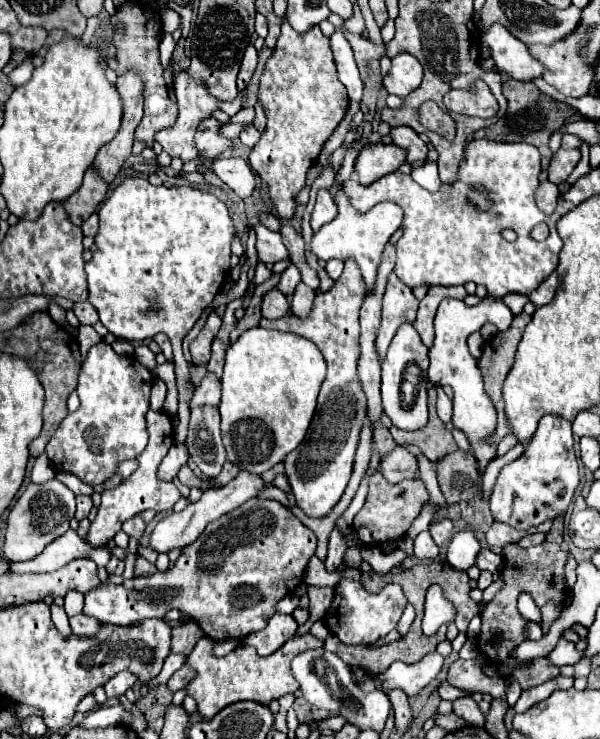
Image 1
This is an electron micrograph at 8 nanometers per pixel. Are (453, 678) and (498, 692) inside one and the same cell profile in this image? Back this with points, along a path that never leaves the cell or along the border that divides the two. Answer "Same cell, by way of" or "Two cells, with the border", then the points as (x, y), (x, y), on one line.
Same cell, by way of (476, 683)

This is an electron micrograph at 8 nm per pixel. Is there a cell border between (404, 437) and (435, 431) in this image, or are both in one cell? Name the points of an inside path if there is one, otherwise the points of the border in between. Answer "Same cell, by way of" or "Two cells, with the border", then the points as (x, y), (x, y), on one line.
Same cell, by way of (419, 437)

